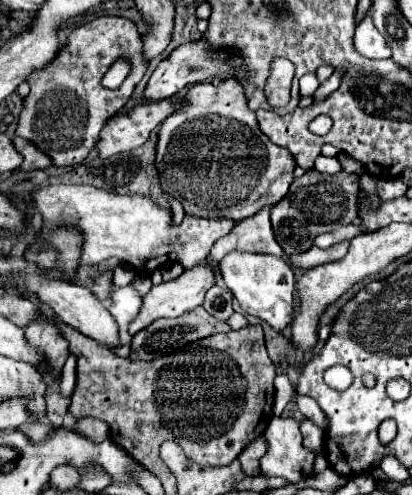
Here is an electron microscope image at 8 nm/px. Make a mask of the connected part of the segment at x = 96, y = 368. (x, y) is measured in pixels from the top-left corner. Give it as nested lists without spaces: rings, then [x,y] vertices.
[[[59,319],[55,325],[59,325],[57,329],[69,341],[69,351],[77,357],[77,385],[71,397],[69,413],[75,419],[95,417],[109,423],[111,439],[127,449],[127,453],[151,473],[163,475],[163,463],[157,449],[167,439],[177,441],[185,455],[201,467],[229,465],[255,437],[267,429],[273,417],[275,365],[265,351],[261,325],[247,325],[225,335],[211,335],[191,343],[187,349],[163,355],[153,361],[129,361],[115,357],[107,347],[61,323]]]

